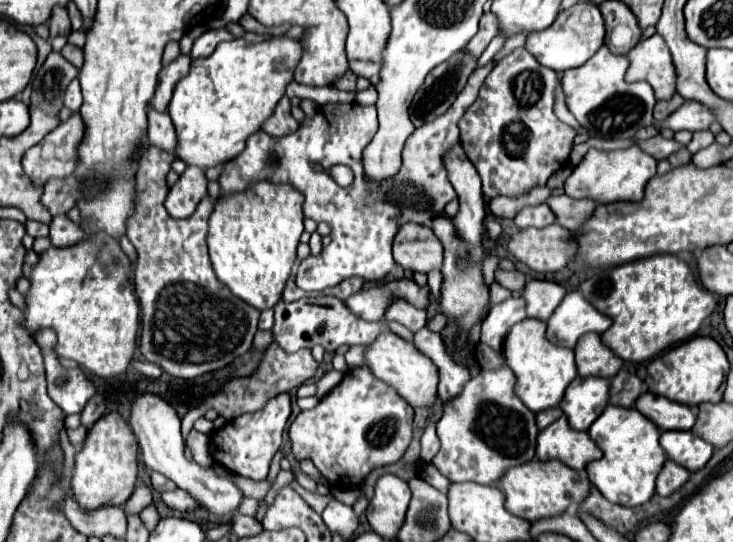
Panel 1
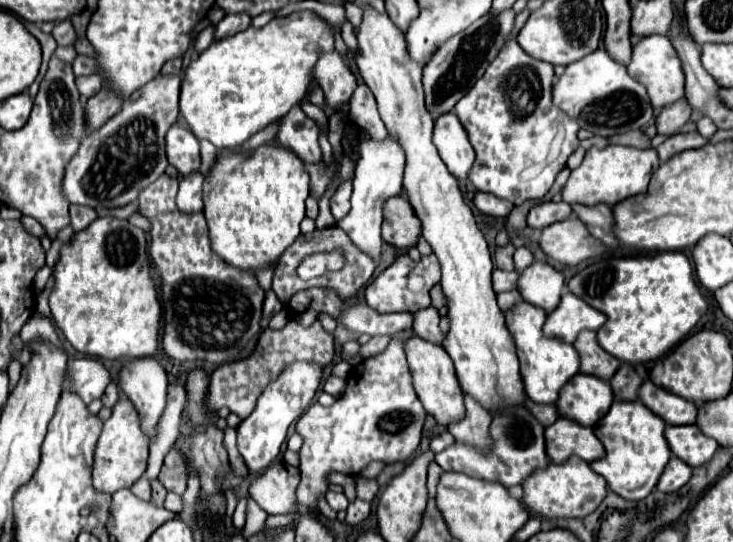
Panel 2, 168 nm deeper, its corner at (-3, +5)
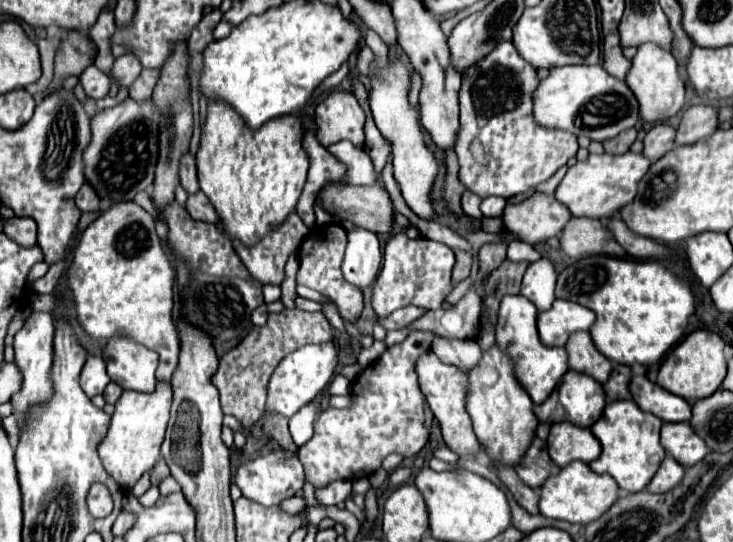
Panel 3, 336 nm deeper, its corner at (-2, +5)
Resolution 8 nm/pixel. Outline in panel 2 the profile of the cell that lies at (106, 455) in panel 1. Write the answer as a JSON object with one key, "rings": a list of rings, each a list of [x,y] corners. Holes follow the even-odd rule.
{"rings":[[[122,396],[118,404],[112,408],[112,416],[104,422],[104,430],[96,446],[94,472],[92,472],[94,488],[108,494],[114,494],[116,490],[122,490],[122,488],[130,488],[146,472],[148,444],[150,440],[148,436],[144,436],[140,428],[140,416],[134,404]]]}

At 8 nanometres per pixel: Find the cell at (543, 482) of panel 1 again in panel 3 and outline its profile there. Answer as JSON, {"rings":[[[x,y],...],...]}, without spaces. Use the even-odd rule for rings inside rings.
{"rings":[[[575,460],[559,470],[559,474],[549,476],[539,488],[539,512],[547,518],[567,520],[573,524],[589,524],[597,520],[619,496],[619,486],[609,474],[595,474],[589,464]]]}

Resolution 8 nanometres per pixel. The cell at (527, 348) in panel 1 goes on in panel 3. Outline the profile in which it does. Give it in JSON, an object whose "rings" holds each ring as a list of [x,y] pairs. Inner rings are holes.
{"rings":[[[505,296],[497,314],[497,334],[495,340],[499,348],[503,348],[515,360],[515,374],[521,386],[527,390],[535,404],[547,400],[555,384],[561,380],[563,372],[567,372],[567,350],[565,348],[549,348],[541,342],[537,332],[537,308],[525,296]]]}

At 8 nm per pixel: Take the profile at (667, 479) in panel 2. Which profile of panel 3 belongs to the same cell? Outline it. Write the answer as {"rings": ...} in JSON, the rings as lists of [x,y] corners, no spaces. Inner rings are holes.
{"rings":[[[667,456],[663,460],[663,464],[659,466],[657,474],[653,476],[653,482],[649,482],[647,490],[649,492],[657,492],[657,494],[659,492],[669,492],[671,488],[675,488],[683,480],[683,476],[685,476],[685,468],[679,466],[675,458]]]}

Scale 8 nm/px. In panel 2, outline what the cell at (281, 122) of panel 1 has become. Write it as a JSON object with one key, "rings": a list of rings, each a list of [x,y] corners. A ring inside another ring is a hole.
{"rings":[[[300,106],[292,108],[280,120],[278,142],[292,148],[306,164],[318,164],[322,160],[322,150],[318,144],[318,126],[310,120]]]}

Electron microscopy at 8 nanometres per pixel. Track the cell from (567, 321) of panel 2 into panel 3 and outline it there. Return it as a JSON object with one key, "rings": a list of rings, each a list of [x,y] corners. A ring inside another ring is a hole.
{"rings":[[[555,300],[551,310],[541,312],[537,320],[539,336],[547,346],[565,346],[569,336],[579,330],[589,330],[595,322],[595,312],[571,300]]]}

